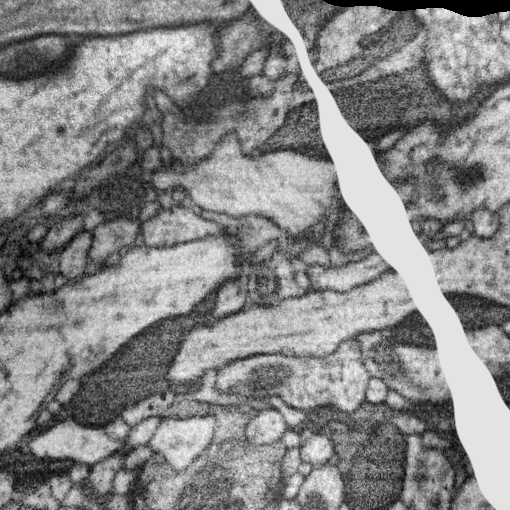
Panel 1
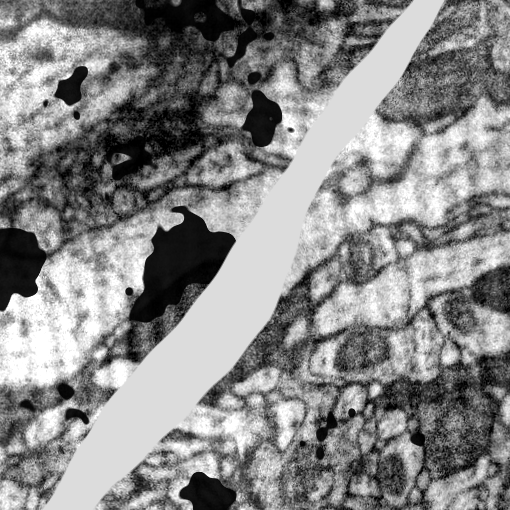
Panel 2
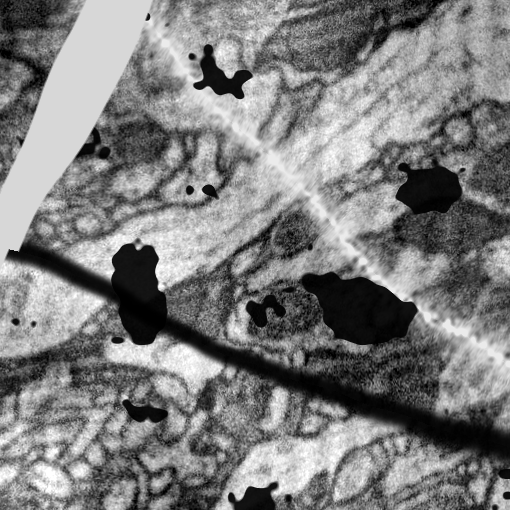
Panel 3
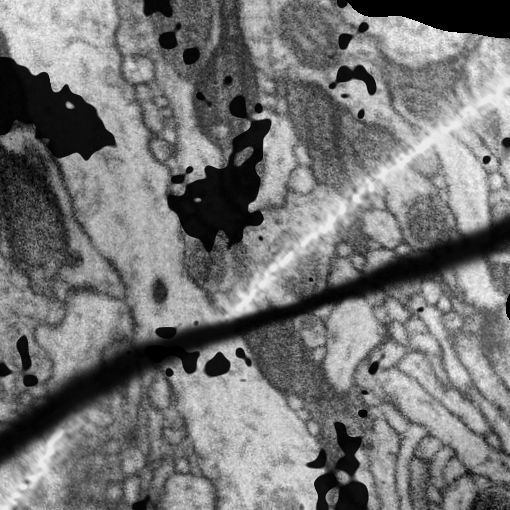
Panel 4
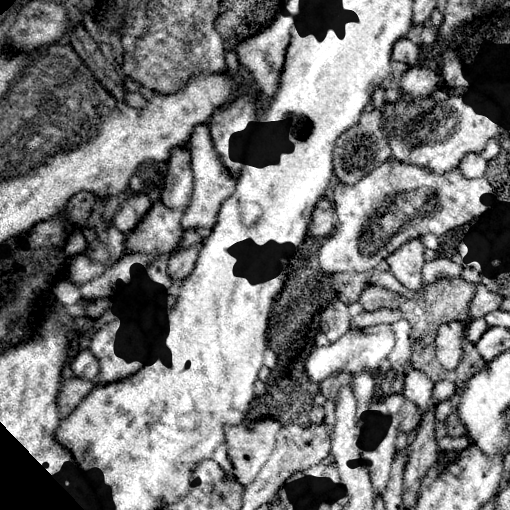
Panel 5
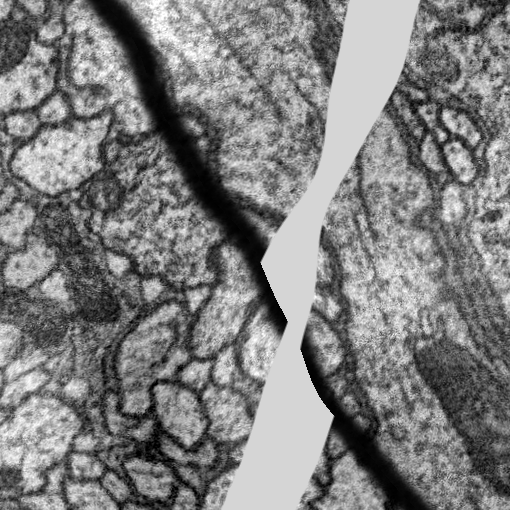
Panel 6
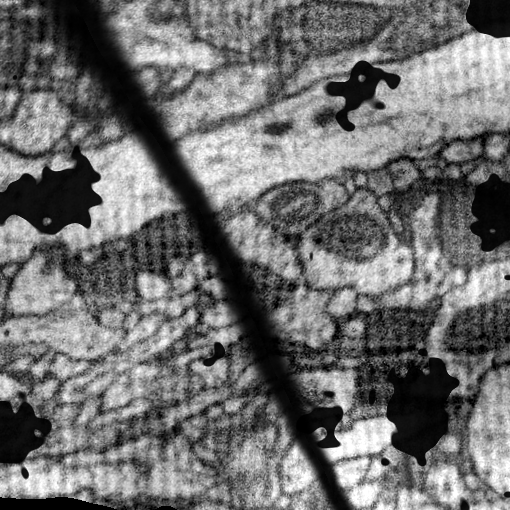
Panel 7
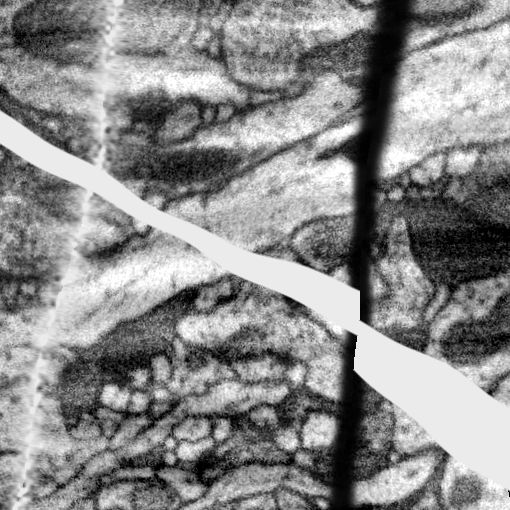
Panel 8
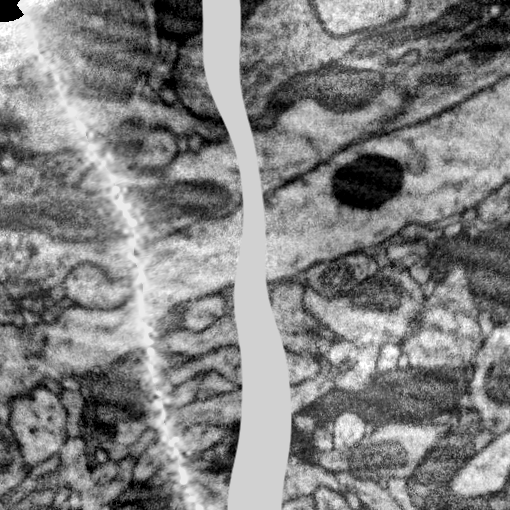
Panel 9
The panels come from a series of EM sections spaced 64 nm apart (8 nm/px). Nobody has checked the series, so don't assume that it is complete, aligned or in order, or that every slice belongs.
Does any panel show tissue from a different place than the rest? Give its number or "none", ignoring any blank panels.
6

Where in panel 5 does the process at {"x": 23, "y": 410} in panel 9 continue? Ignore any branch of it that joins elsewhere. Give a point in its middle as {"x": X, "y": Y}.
{"x": 249, "y": 448}

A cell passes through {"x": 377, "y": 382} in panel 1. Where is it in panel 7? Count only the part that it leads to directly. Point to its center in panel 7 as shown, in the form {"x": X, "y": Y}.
{"x": 343, "y": 303}

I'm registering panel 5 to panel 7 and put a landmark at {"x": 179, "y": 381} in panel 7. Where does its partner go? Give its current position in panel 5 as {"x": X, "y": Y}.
{"x": 406, "y": 408}

